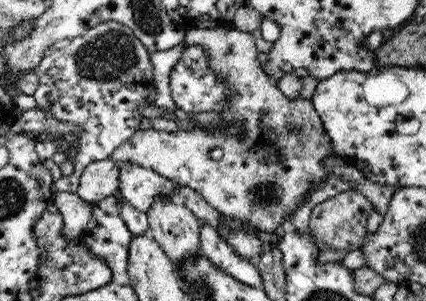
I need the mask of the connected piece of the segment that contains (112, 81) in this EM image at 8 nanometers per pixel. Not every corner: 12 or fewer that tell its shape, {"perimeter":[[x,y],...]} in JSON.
{"perimeter":[[107,21],[49,51],[36,69],[36,108],[83,128],[77,193],[153,105],[151,53]]}

